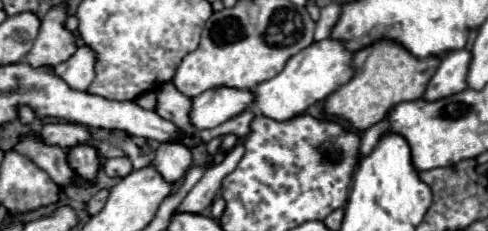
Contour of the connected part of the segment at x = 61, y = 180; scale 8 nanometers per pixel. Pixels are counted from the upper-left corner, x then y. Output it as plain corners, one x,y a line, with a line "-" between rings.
34,134
24,136
22,142
16,146
16,150
28,156
34,164
38,164
62,188
68,188
78,180
76,172
68,164
66,150
46,148
46,144
42,144
42,140
36,140

